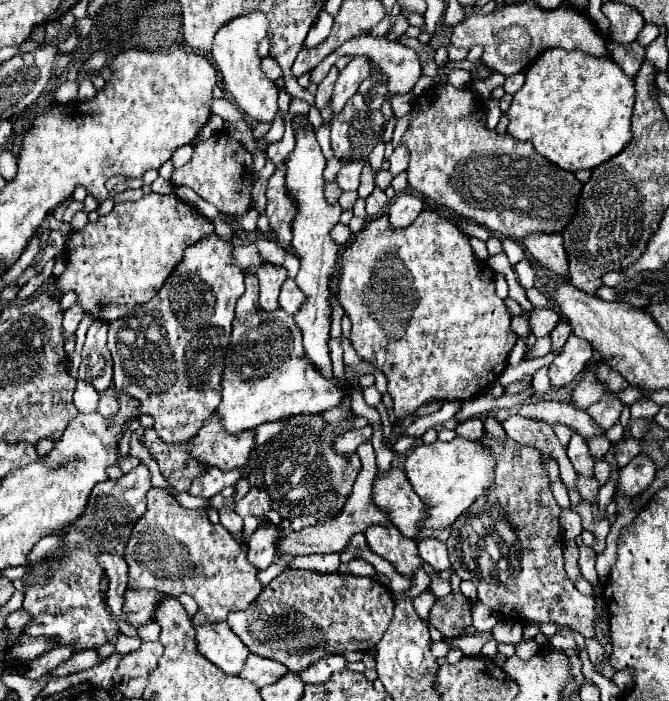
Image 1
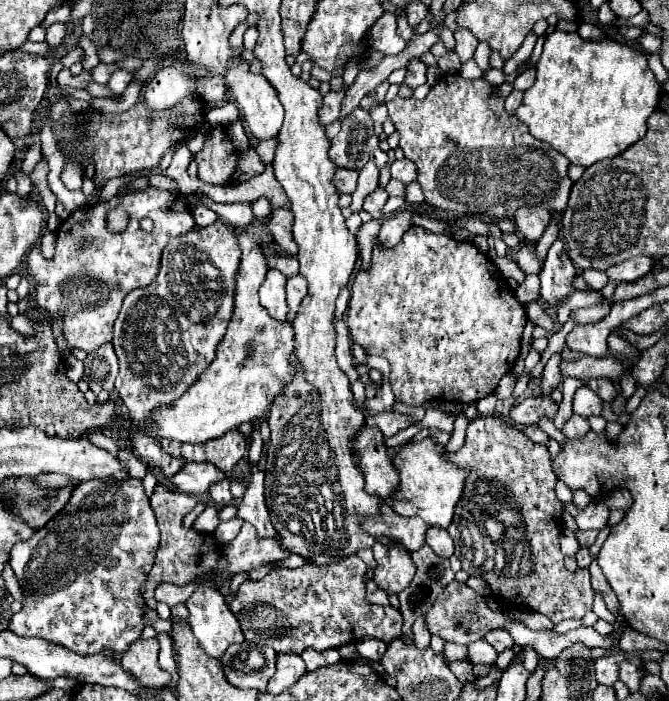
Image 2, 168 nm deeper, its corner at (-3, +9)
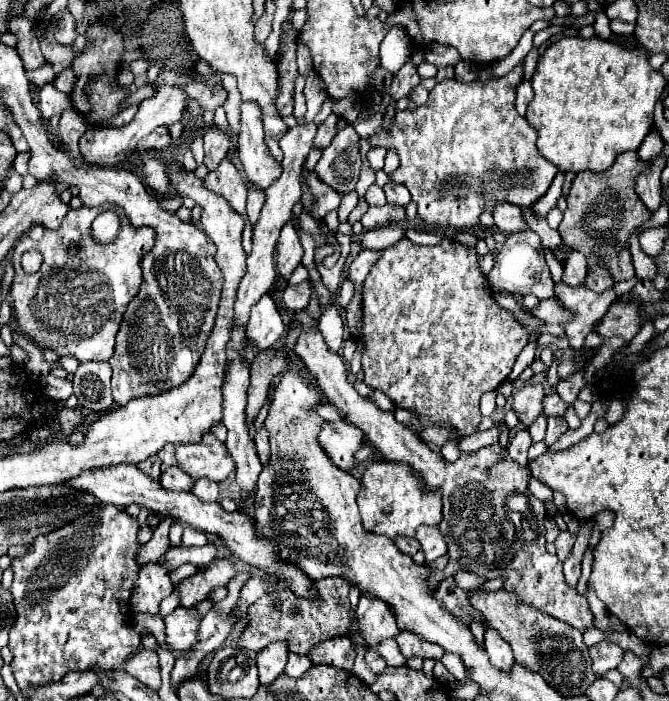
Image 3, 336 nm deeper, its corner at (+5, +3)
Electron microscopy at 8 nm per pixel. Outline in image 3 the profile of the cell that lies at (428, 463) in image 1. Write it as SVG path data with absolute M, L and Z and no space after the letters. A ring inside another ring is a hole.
M373 462L361 478L361 492L357 496L359 512L363 518L363 526L369 532L385 534L395 538L397 534L415 536L415 530L421 524L439 526L441 522L441 492L423 486L413 468L405 462Z

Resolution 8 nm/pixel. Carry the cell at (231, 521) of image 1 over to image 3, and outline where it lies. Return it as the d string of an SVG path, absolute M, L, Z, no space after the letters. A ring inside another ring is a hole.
M197 480L195 486L193 486L193 494L199 496L201 500L217 502L217 498L219 498L219 484L213 484L211 480Z

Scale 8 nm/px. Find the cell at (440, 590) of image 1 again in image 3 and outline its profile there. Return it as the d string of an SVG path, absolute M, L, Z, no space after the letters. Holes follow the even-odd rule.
M458 572L454 576L457 585L466 591L471 591L480 587L486 582L485 578L470 572Z

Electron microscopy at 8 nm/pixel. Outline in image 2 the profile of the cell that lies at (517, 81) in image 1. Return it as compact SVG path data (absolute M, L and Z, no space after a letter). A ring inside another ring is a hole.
M531 68L531 70L525 70L523 74L519 74L517 78L515 78L515 90L529 90L531 86L533 86L533 82L535 82L535 70Z

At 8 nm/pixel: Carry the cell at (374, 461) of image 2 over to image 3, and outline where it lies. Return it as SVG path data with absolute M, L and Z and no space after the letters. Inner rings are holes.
M325 422L319 434L319 442L331 462L345 472L351 472L359 466L355 454L365 444L365 440L365 432L349 422Z

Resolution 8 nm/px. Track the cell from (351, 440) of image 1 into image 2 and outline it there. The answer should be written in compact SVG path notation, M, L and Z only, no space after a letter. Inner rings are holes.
M381 412L381 414L367 414L365 416L369 422L373 422L373 426L379 426L379 430L383 432L383 436L393 436L399 430L409 428L411 424L415 424L411 420L411 416L407 414L399 414L399 412Z

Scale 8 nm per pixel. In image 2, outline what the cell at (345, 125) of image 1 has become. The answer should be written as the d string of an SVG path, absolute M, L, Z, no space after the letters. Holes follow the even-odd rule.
M357 108L345 118L341 132L333 138L329 158L339 168L361 170L375 148L379 148L379 136L373 132L373 120L363 108Z

